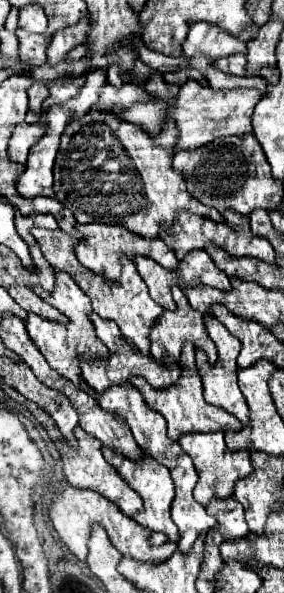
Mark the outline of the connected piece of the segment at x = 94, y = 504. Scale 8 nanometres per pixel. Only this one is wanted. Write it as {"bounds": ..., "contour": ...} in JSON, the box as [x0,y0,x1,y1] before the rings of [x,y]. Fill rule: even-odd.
{"bounds":[50,483,176,563],"contour":[[[64,483],[62,491],[54,497],[52,507],[50,507],[50,521],[54,525],[54,529],[58,531],[58,537],[66,543],[66,547],[72,551],[72,555],[78,561],[86,561],[88,557],[88,539],[90,539],[90,529],[92,525],[102,525],[110,537],[110,541],[114,543],[114,547],[130,559],[142,561],[142,563],[162,563],[166,559],[172,557],[176,543],[164,543],[160,547],[150,547],[146,541],[146,533],[150,533],[146,527],[138,525],[136,521],[132,521],[130,517],[122,515],[118,511],[116,505],[110,505],[110,501],[106,501],[100,493],[94,493],[90,489],[72,489],[68,483]]]}

